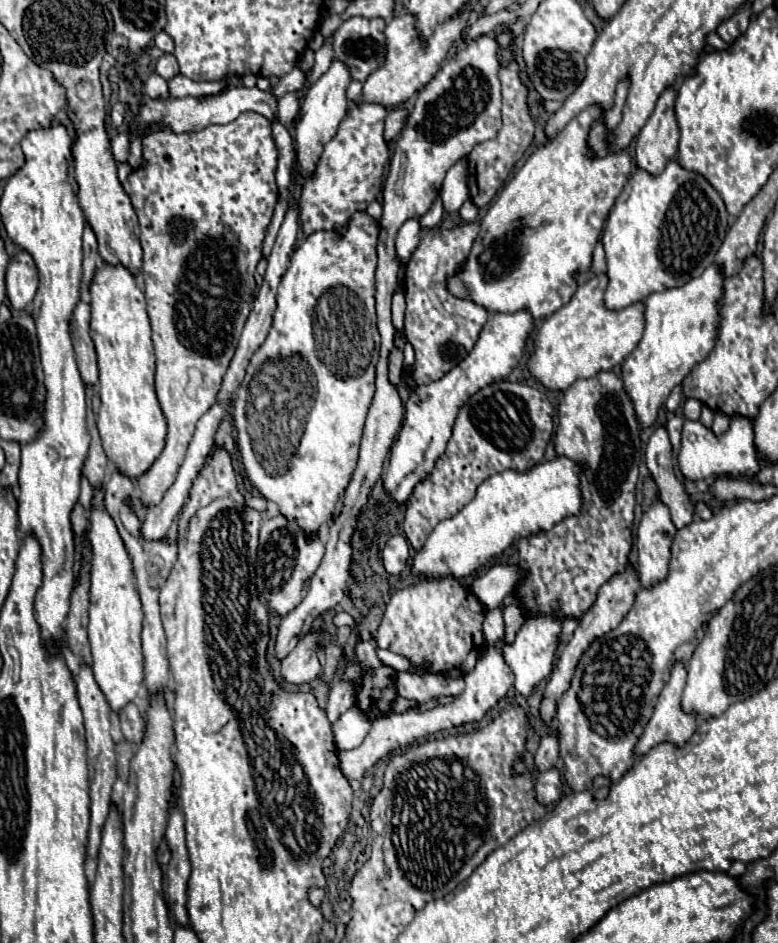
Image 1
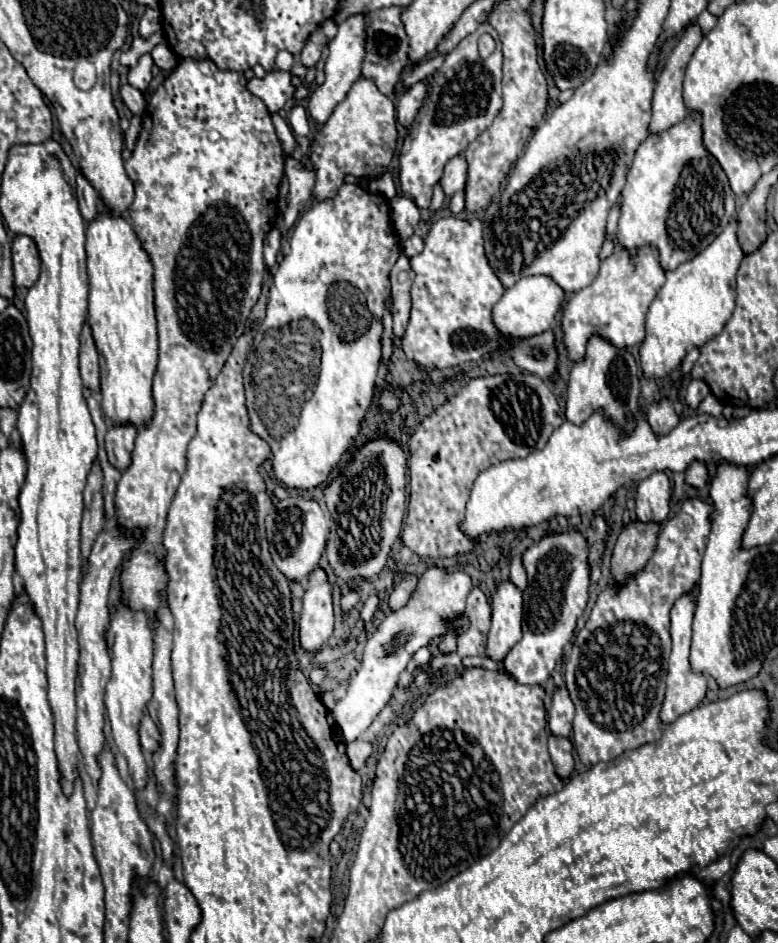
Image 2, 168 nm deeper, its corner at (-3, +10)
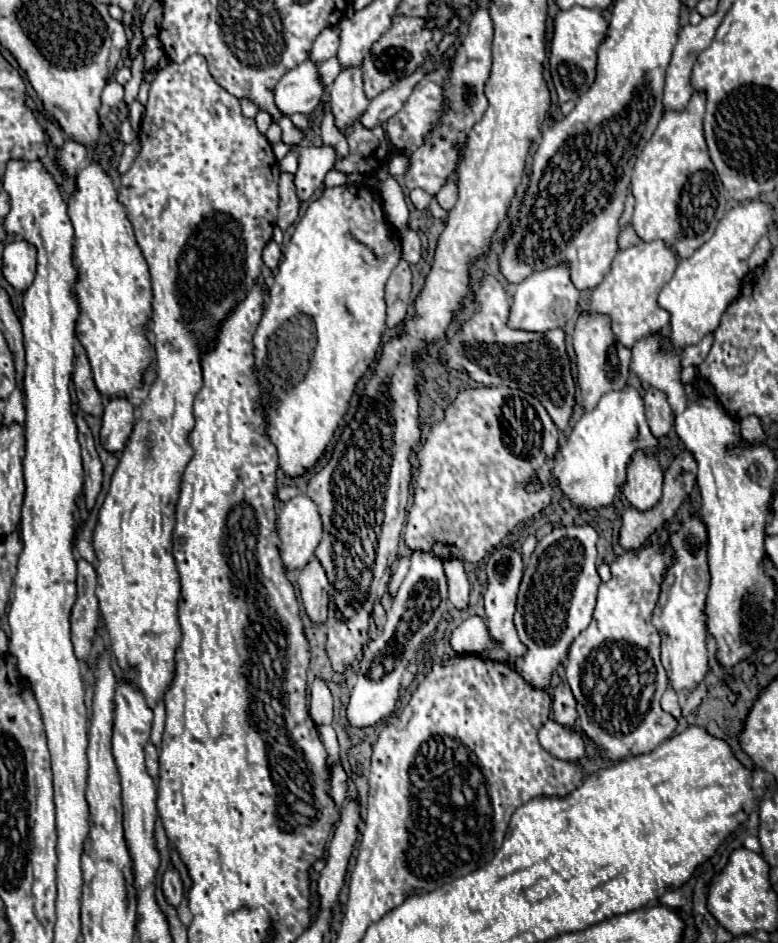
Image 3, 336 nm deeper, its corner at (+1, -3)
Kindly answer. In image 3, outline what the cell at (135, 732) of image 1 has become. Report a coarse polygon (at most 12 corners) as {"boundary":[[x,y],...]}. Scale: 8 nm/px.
{"boundary":[[146,744],[146,768],[158,780],[158,750]]}

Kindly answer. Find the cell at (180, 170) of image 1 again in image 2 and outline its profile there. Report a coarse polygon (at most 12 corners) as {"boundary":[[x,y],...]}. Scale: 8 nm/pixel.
{"boundary":[[182,59],[124,163],[154,265],[154,417],[116,489],[148,615],[196,413],[260,297],[284,151]]}

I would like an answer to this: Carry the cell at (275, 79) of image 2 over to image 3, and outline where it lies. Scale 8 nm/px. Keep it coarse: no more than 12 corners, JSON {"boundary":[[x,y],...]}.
{"boundary":[[304,60],[282,76],[274,94],[282,114],[322,106],[320,66]]}

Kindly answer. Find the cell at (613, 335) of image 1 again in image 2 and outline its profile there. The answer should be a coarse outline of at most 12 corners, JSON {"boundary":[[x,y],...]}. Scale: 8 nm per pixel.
{"boundary":[[616,249],[562,305],[568,359],[592,335],[640,345],[662,283],[656,249]]}

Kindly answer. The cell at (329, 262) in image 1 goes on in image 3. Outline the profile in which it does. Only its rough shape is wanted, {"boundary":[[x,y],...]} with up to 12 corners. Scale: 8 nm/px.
{"boundary":[[324,188],[254,334],[280,468],[312,468],[386,330],[380,192]]}

